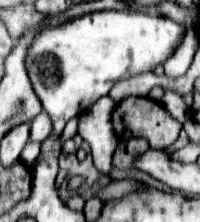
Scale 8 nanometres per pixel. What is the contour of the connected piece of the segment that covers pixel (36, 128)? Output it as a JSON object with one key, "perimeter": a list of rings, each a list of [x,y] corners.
{"perimeter":[[[40,112],[32,122],[30,122],[30,138],[36,142],[46,140],[46,136],[52,134],[52,122],[46,112]]]}

